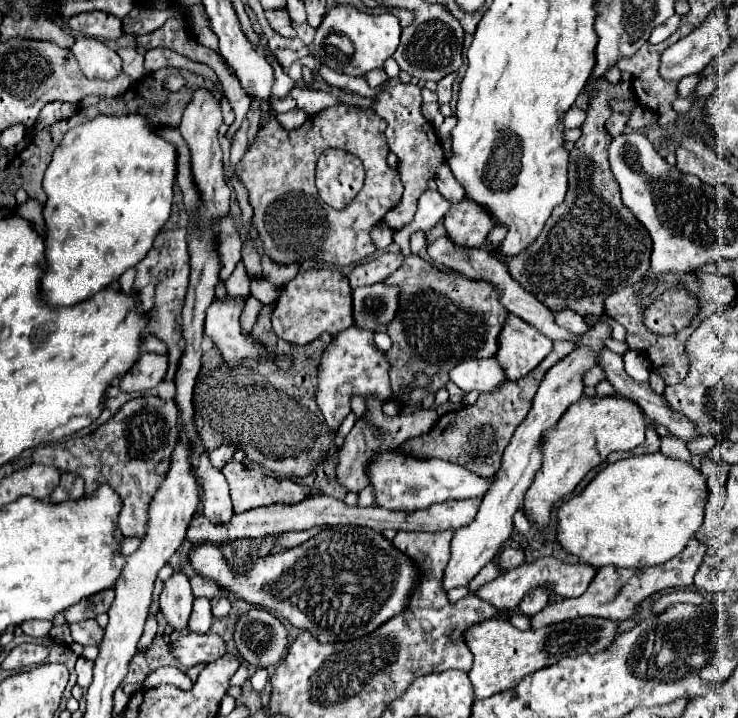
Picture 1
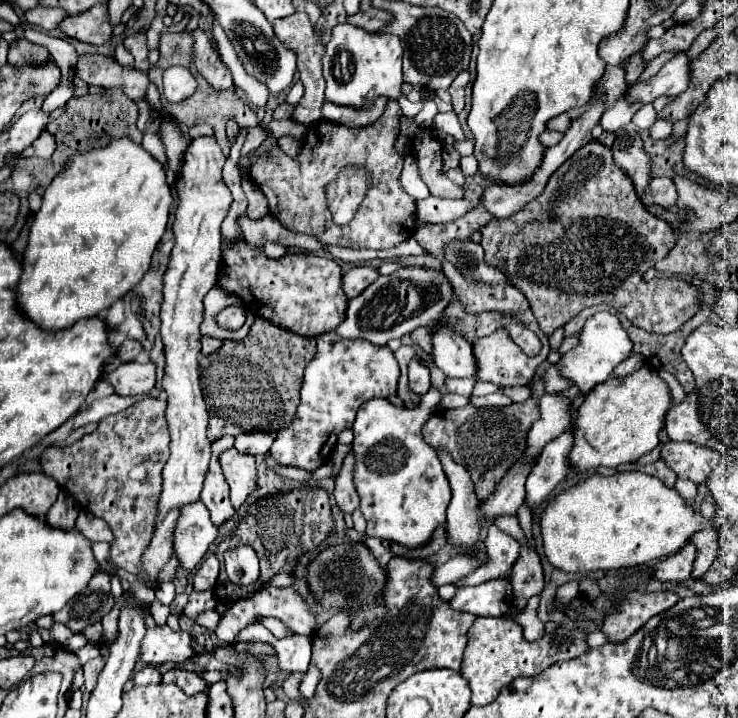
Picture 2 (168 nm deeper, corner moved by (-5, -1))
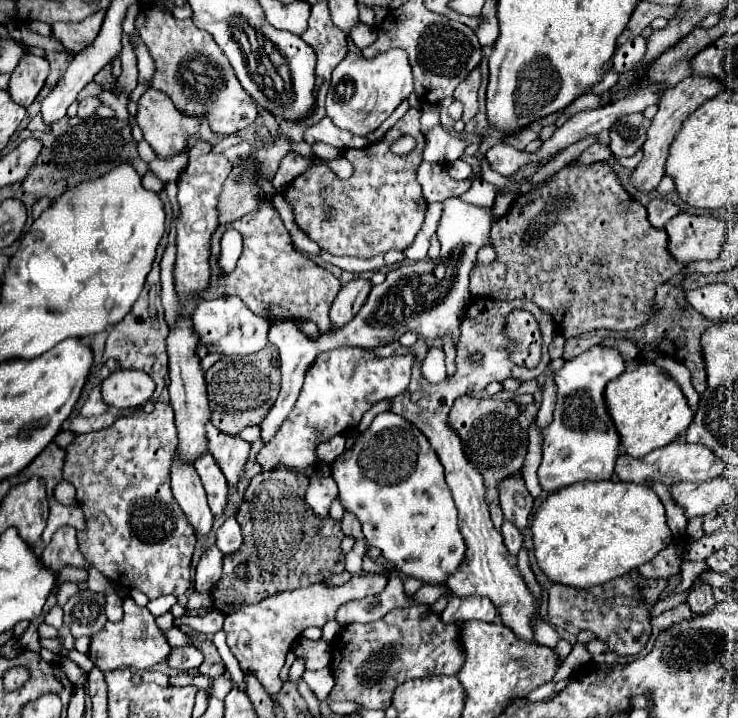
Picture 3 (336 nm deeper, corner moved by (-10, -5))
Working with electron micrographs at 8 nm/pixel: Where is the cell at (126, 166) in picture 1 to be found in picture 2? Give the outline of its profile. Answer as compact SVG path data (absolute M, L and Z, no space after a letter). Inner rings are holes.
M120 138L118 142L110 142L110 146L106 146L106 148L92 150L92 152L88 152L84 156L74 156L68 162L68 166L64 166L64 170L46 188L46 192L42 196L42 206L34 214L34 222L32 222L30 234L28 234L28 244L26 244L26 250L22 254L22 276L18 280L18 290L16 290L16 306L18 306L18 310L24 314L24 318L34 322L44 332L66 330L66 328L74 326L78 320L92 318L92 316L102 314L102 310L108 310L118 298L126 296L140 282L140 278L146 274L146 270L150 268L150 258L152 258L152 252L154 252L156 244L160 242L160 238L162 238L162 234L166 230L168 212L170 212L172 202L174 202L174 198L172 198L170 188L166 184L166 174L164 174L162 164L158 164L142 146L134 144L130 138Z

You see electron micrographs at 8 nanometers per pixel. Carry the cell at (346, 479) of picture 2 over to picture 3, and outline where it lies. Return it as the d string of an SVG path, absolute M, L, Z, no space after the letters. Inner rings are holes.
M345 512L345 514L343 514L341 528L343 528L343 534L355 536L355 538L363 538L363 534L361 534L361 522L359 522L359 520L355 518L355 514L351 514L351 512Z

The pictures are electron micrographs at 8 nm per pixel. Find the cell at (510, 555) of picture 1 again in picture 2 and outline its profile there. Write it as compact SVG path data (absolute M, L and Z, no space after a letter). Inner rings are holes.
M492 524L488 528L486 548L488 548L488 554L490 554L490 562L482 568L476 568L466 578L454 582L456 588L476 586L476 584L486 582L486 580L506 578L510 574L512 564L514 564L514 560L518 558L518 552L520 552L520 544L512 536L508 536L506 532L498 530L498 526Z

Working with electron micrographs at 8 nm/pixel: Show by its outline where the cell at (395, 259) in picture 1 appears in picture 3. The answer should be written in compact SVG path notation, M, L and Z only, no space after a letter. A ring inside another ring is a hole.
M355 278L349 284L345 284L339 290L339 294L331 306L331 312L329 312L331 322L339 328L347 320L351 320L357 314L357 310L363 306L363 302L367 300L369 292L371 292L371 280L367 280L367 278Z

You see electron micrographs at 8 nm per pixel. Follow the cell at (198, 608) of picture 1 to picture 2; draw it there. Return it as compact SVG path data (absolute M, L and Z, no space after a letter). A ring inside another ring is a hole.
M192 590L190 598L188 598L188 604L184 606L184 614L190 620L194 620L200 612L212 610L214 606L216 606L216 598L214 598L212 590Z

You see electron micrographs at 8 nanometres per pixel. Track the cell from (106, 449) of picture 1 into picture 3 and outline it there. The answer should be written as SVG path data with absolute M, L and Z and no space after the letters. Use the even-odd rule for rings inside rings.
M157 402L153 412L135 412L131 416L115 420L109 428L75 436L65 448L63 478L77 490L77 504L87 516L87 528L77 532L79 548L85 558L109 580L131 590L137 588L147 598L159 598L163 594L183 596L191 586L191 556L195 550L195 534L183 518L183 510L173 498L169 472L177 450L177 430L173 424L173 408L165 402Z

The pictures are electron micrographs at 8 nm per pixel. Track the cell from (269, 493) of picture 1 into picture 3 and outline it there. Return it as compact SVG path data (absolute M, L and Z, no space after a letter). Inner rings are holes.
M213 424L207 426L207 438L209 438L209 448L213 452L213 458L217 460L219 468L223 470L229 486L237 488L243 472L245 472L245 464L249 460L249 442L243 442L237 436L227 436L223 432L219 432Z

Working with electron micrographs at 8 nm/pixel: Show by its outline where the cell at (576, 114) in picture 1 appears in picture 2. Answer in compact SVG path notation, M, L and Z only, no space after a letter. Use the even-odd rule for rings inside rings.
M558 114L558 116L554 116L554 118L546 124L546 130L566 132L568 128L570 128L570 118L568 118L568 114Z

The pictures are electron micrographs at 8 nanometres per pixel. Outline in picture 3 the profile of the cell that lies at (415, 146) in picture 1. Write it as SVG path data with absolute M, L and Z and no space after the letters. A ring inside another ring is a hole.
M437 162L437 166L419 166L417 180L423 186L423 196L429 204L461 196L471 188L469 180L463 182L453 180L447 172L447 164L443 162Z

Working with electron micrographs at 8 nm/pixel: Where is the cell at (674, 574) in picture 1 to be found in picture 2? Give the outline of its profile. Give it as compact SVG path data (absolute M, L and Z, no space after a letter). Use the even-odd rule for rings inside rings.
M688 542L678 554L672 554L666 560L658 562L656 568L646 574L662 582L686 582L690 578L694 558L696 558L696 546Z

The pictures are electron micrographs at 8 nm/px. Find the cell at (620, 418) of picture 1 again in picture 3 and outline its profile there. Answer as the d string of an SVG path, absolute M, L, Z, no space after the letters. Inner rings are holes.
M651 362L631 366L619 378L611 380L605 388L605 402L621 438L621 450L631 458L643 458L651 450L667 446L687 430L693 420L693 412L677 382Z

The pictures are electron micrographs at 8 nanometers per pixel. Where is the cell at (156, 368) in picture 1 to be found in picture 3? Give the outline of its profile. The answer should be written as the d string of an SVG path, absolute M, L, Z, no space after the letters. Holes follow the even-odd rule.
M115 370L101 384L103 400L113 408L131 408L145 404L155 392L155 382L139 370Z

